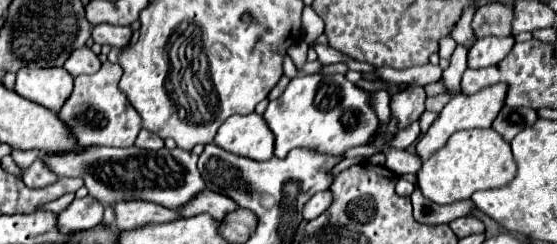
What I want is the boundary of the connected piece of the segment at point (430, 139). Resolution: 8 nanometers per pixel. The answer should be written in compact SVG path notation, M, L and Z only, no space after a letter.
M493 85L493 87L487 87L487 89L483 89L483 91L475 93L475 95L465 95L465 93L461 93L461 95L453 97L453 99L443 107L443 111L439 113L439 117L433 121L433 125L429 127L429 131L417 141L417 155L419 155L423 161L427 161L433 153L437 153L437 151L447 143L447 139L449 139L453 133L457 133L457 131L461 131L461 129L477 129L477 127L479 127L479 129L487 129L487 127L491 127L493 119L497 117L499 109L503 107L505 95L507 95L507 87L503 87L503 85Z

